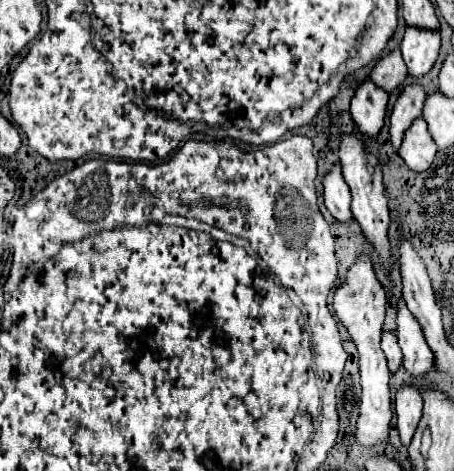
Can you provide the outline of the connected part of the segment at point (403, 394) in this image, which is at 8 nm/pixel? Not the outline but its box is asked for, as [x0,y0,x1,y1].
[394,385,422,445]

